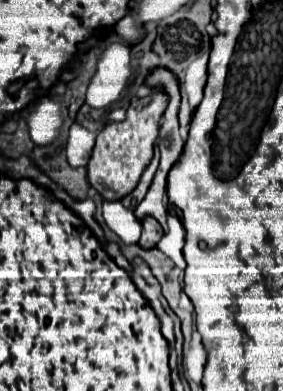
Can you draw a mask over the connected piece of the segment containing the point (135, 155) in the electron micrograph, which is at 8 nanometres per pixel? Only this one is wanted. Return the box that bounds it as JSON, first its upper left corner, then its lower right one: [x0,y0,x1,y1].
[88,91,164,201]

